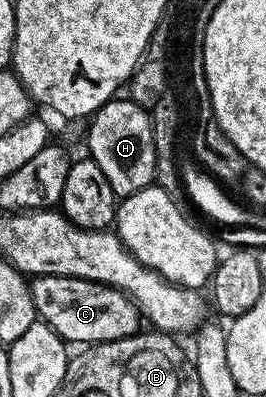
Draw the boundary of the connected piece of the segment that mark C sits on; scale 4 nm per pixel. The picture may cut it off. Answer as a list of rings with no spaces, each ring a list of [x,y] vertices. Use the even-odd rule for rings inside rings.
[[[45,275],[34,278],[30,282],[30,287],[38,320],[47,324],[58,337],[62,337],[68,343],[76,341],[79,347],[90,347],[98,345],[100,341],[116,341],[131,337],[137,331],[137,325],[135,325],[137,310],[134,301],[120,289],[113,288],[112,285],[102,285],[96,281],[76,277]]]

